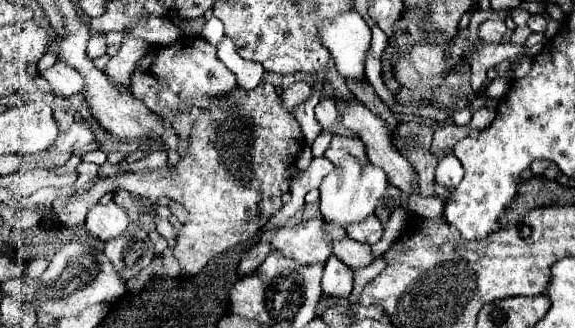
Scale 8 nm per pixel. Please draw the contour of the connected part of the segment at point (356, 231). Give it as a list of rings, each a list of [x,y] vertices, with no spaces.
[[[372,215],[372,217],[368,217],[368,221],[350,225],[350,227],[346,229],[346,233],[348,233],[348,237],[354,239],[354,241],[374,245],[374,243],[382,237],[382,223],[378,221],[376,215]]]

